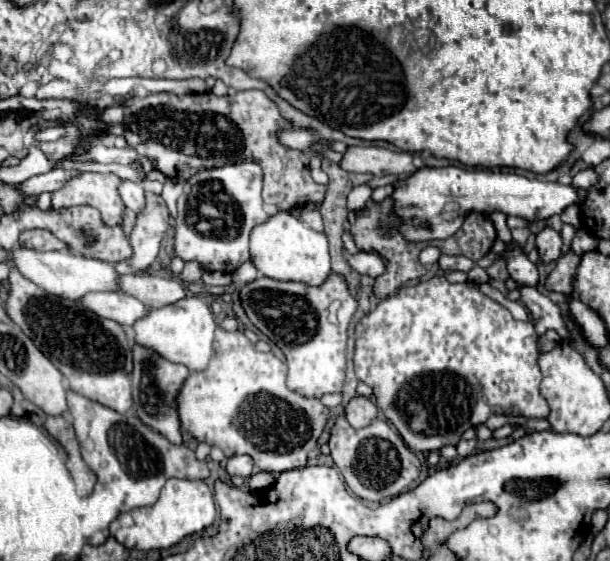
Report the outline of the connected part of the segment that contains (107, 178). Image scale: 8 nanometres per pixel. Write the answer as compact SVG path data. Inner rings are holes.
M83 171L51 193L51 209L61 211L77 205L91 205L101 211L103 225L121 225L125 205L119 197L121 177L115 173Z

